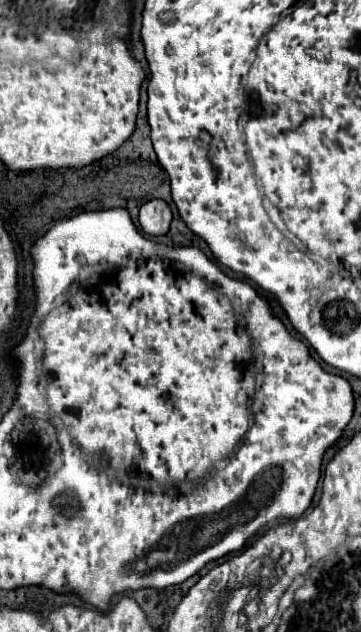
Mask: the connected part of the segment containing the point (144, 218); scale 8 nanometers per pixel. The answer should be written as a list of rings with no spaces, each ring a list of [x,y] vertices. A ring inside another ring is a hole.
[[[152,199],[140,207],[138,221],[146,235],[160,237],[160,235],[168,233],[172,213],[170,213],[170,207],[162,199]]]

